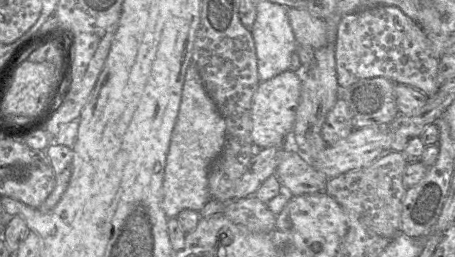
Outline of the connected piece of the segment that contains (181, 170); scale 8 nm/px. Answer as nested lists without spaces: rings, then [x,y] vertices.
[[[191,61],[186,69],[178,116],[164,167],[162,209],[167,218],[176,218],[185,209],[200,212],[211,199],[209,170],[224,148],[225,131],[225,120],[205,89],[196,65]]]

